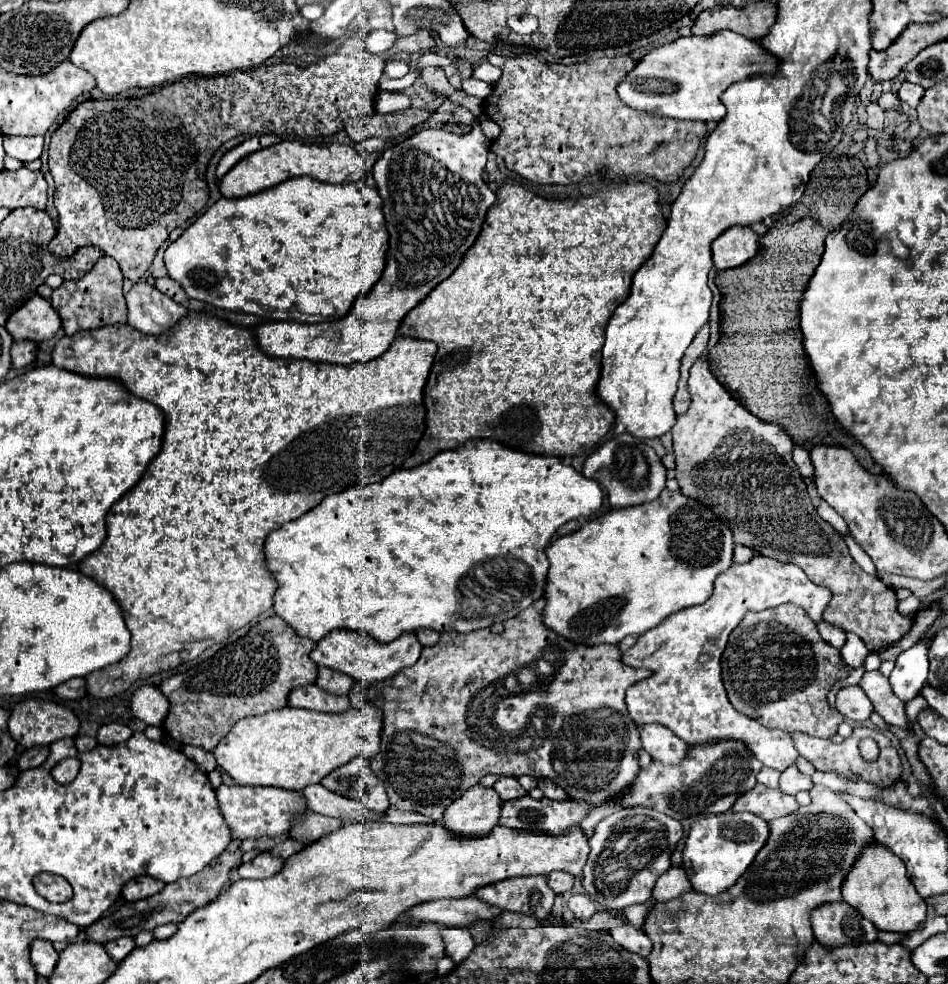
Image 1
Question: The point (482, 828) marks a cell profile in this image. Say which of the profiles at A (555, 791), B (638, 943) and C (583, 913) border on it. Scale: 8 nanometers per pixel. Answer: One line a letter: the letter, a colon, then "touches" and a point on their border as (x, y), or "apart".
A: apart
B: apart
C: apart

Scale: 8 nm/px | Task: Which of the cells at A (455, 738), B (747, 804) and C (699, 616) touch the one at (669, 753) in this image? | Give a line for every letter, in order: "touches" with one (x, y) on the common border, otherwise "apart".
A: touches (639, 737)
B: apart
C: touches (668, 729)

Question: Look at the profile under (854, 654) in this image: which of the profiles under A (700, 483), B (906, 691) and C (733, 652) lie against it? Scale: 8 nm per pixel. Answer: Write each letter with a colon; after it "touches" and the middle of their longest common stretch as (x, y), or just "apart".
A: touches (860, 639)
B: apart
C: touches (843, 661)

